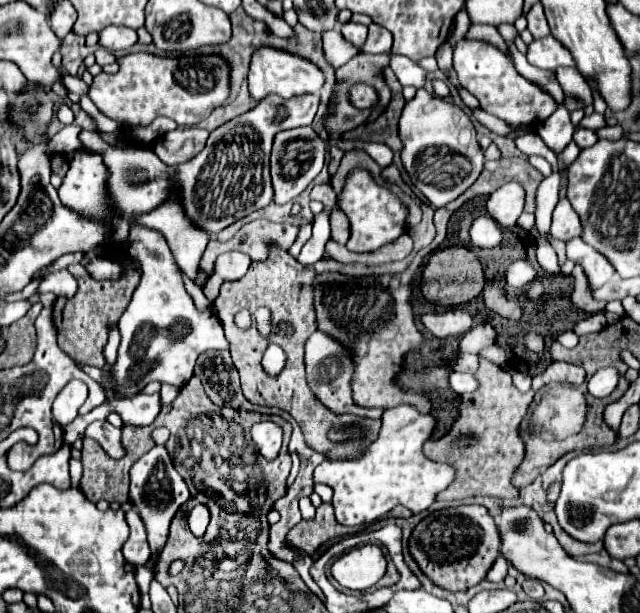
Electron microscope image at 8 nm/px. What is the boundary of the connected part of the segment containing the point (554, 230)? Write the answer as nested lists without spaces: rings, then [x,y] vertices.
[[[559,201],[555,211],[553,211],[553,223],[551,223],[551,235],[555,239],[563,239],[569,241],[577,235],[583,233],[579,215],[575,213],[575,209],[571,207],[569,201]]]

